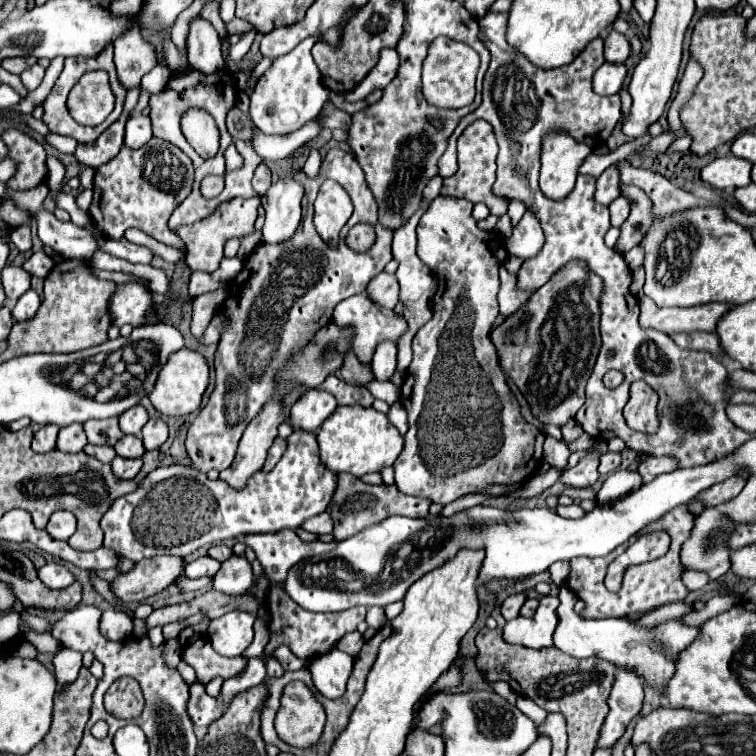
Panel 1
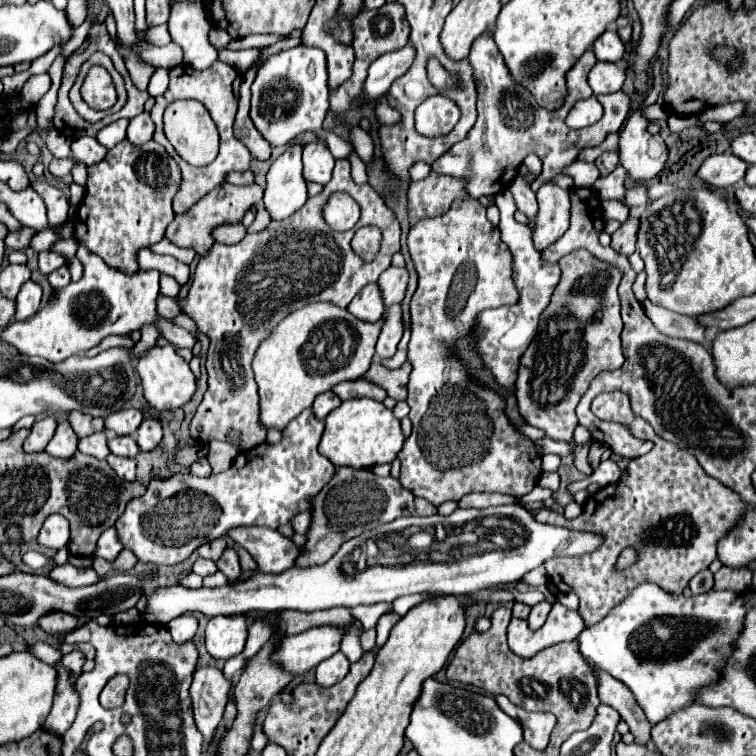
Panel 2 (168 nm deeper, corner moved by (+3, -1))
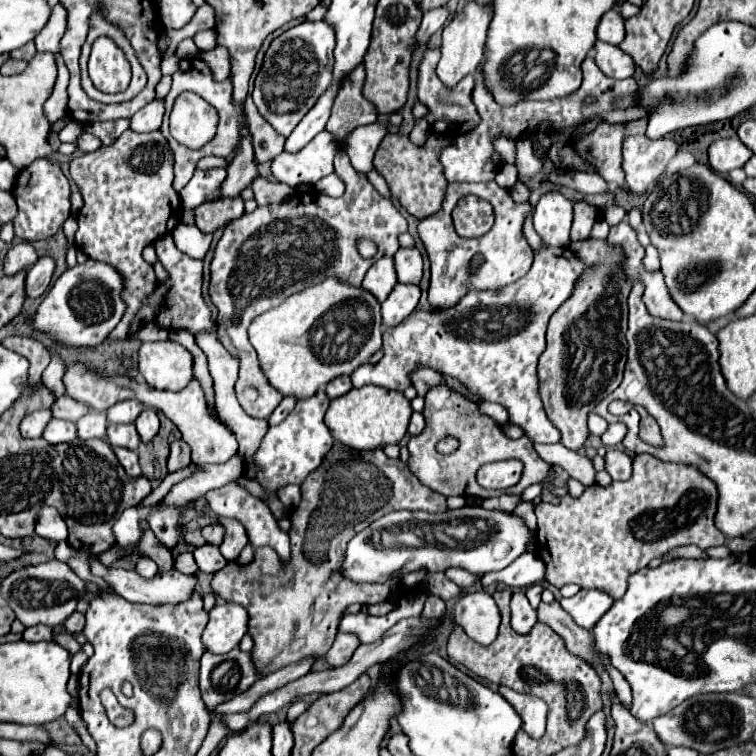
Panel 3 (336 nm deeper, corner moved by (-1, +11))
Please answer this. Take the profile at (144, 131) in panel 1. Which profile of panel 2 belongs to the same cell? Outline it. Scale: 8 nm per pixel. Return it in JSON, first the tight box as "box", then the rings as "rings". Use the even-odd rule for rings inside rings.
{"box":[127,112,155,146],"rings":[[[143,112],[141,116],[135,116],[135,118],[129,122],[127,140],[133,142],[135,146],[141,146],[141,144],[145,144],[145,142],[149,142],[149,140],[153,138],[153,132],[155,132],[153,120],[149,118],[147,112]]]}

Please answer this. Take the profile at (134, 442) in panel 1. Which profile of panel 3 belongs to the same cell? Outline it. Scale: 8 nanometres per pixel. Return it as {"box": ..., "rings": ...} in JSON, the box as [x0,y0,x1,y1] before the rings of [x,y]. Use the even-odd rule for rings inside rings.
{"box":[107,424,139,450],"rings":[[[109,424],[107,438],[111,446],[123,446],[129,450],[137,450],[139,446],[139,434],[135,430],[135,424]]]}

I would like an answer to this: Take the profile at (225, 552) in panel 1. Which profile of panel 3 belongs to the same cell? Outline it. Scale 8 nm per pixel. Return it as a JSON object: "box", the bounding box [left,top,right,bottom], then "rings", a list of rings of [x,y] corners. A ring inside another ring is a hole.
{"box":[201,524,225,546],"rings":[[[209,524],[201,532],[203,532],[203,538],[213,546],[219,546],[223,542],[223,536],[225,536],[225,528],[221,524]]]}

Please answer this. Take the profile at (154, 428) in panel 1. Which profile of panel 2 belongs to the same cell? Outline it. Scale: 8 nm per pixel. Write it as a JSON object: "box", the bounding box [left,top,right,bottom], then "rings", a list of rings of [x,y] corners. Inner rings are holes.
{"box":[135,418,163,452],"rings":[[[145,418],[141,422],[141,426],[137,428],[137,434],[135,434],[135,440],[137,440],[137,446],[143,450],[143,452],[149,452],[153,450],[163,438],[163,430],[161,430],[161,424],[159,420],[155,418]]]}

